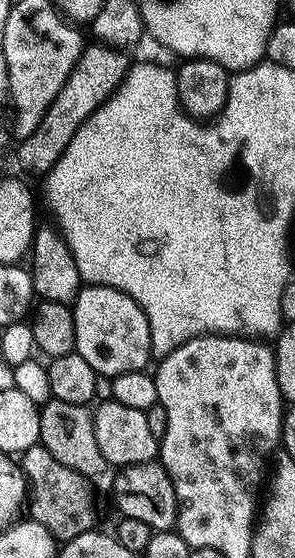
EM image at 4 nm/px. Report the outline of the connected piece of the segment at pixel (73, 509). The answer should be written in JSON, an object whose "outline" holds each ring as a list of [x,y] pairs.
{"outline":[[[40,443],[21,453],[21,467],[29,485],[30,519],[45,526],[56,541],[72,540],[77,538],[77,534],[85,534],[96,527],[95,504],[91,501],[84,476],[69,470],[69,466],[61,466],[61,462],[57,462],[57,458],[53,458],[53,454],[49,454]]]}

